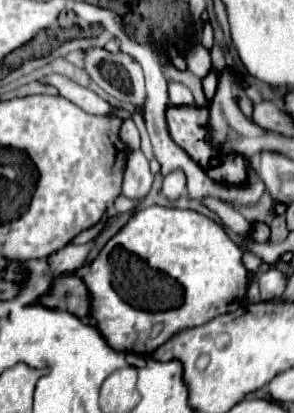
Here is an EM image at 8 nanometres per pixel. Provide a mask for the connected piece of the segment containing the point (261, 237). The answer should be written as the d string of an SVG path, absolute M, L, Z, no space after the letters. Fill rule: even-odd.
M254 223L254 237L256 243L266 243L270 241L270 227L266 223Z

